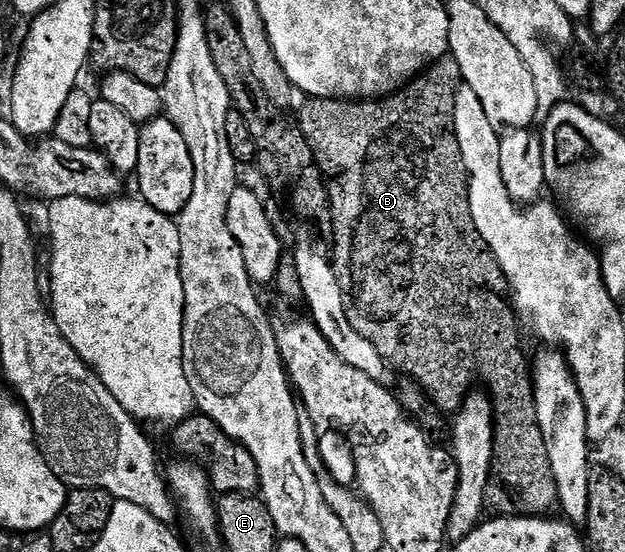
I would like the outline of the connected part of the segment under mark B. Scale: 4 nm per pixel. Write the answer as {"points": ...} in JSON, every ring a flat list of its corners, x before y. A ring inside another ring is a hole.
{"points":[[445,55,433,65,429,65,414,81,409,81,397,93,382,97,375,101,334,101,331,97,313,97,305,100,300,109,298,128,306,139,310,151,316,160,316,168,324,177,324,185,328,189,328,208,330,210,330,226,332,225,332,253,330,260,336,270,336,281,342,291,343,320,362,339,370,339,393,370,401,369,405,378,411,379,428,395,429,401,444,415,455,414,464,398,473,392,476,376,480,376,488,386,486,392,492,398,492,420,494,422,494,441,492,447,492,466,488,475,488,486,484,495,485,506,493,509,496,517,548,517,551,509,558,505,558,491,554,483,554,471,550,467,550,455,546,451,544,436,538,423,536,404,532,398,532,379,530,365,524,362,524,353,520,350,520,337,516,334,518,318,510,304,508,280,494,255,488,251,484,240,474,227,474,219,470,211,470,195,468,194,468,172,464,170,464,161,460,158,458,139,454,131,454,99,458,82,461,80,460,68,456,60]]}

